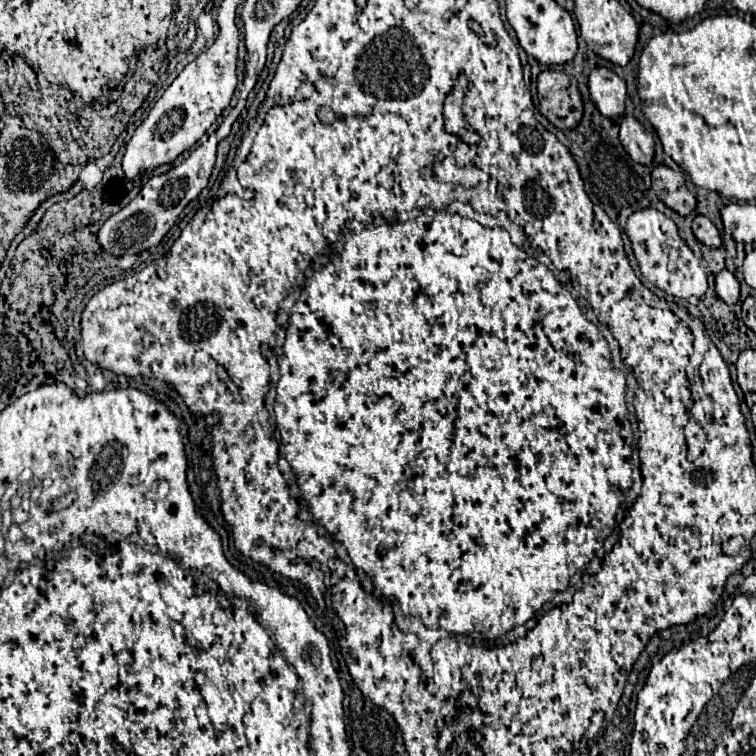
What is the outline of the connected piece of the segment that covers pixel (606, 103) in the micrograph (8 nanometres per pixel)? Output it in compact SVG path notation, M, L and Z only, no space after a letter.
M594 68L590 72L588 88L596 108L606 118L620 118L624 114L626 102L626 84L608 68Z

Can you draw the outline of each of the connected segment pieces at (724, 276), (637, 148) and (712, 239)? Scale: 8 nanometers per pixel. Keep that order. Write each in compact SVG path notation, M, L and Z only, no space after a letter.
M722 270L716 276L716 294L730 306L740 300L740 282L736 280L736 276L732 272Z
M626 116L620 124L620 142L624 150L630 154L630 158L638 164L648 166L654 158L654 136L644 130L644 126L632 118Z
M696 216L696 218L694 218L694 222L692 222L692 232L694 232L694 236L696 236L702 244L706 244L708 248L720 248L720 244L722 244L716 226L714 226L706 216Z

